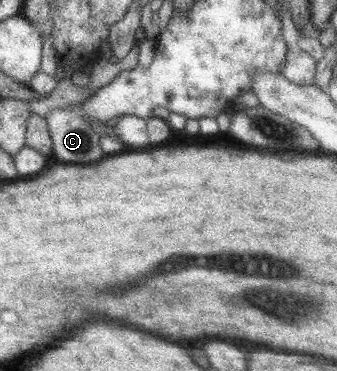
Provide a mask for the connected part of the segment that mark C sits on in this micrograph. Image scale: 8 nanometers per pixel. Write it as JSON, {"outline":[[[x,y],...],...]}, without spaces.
{"outline":[[[52,108],[44,120],[51,138],[52,156],[60,162],[86,165],[107,155],[98,134],[70,108]]]}

